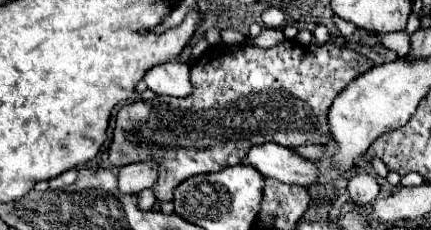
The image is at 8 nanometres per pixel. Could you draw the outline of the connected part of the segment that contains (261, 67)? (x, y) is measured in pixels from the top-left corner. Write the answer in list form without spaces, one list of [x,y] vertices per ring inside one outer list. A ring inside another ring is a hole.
[[[284,40],[272,48],[260,48],[260,46],[254,46],[254,44],[216,44],[216,46],[210,46],[192,66],[192,86],[194,86],[194,92],[186,98],[170,98],[170,96],[154,96],[152,98],[152,104],[150,102],[144,102],[144,100],[136,100],[132,104],[126,104],[118,110],[118,116],[116,116],[116,126],[114,126],[114,132],[112,132],[112,144],[110,144],[110,150],[108,150],[108,158],[110,158],[110,164],[114,168],[122,168],[126,164],[132,164],[132,162],[156,162],[158,164],[158,180],[156,184],[152,186],[154,190],[154,196],[160,204],[164,202],[172,202],[174,198],[174,190],[178,188],[178,184],[182,184],[186,178],[190,176],[196,176],[196,174],[208,174],[208,172],[220,172],[228,166],[234,166],[238,162],[242,162],[246,150],[252,146],[252,144],[262,144],[262,142],[276,142],[276,144],[282,144],[282,146],[302,146],[302,144],[324,144],[328,140],[328,110],[330,110],[330,104],[332,100],[348,86],[350,80],[358,78],[360,74],[364,74],[366,70],[372,68],[372,60],[368,60],[366,56],[358,54],[356,50],[352,48],[340,48],[336,44],[322,44],[316,52],[312,52],[310,48],[298,44],[296,40]]]

